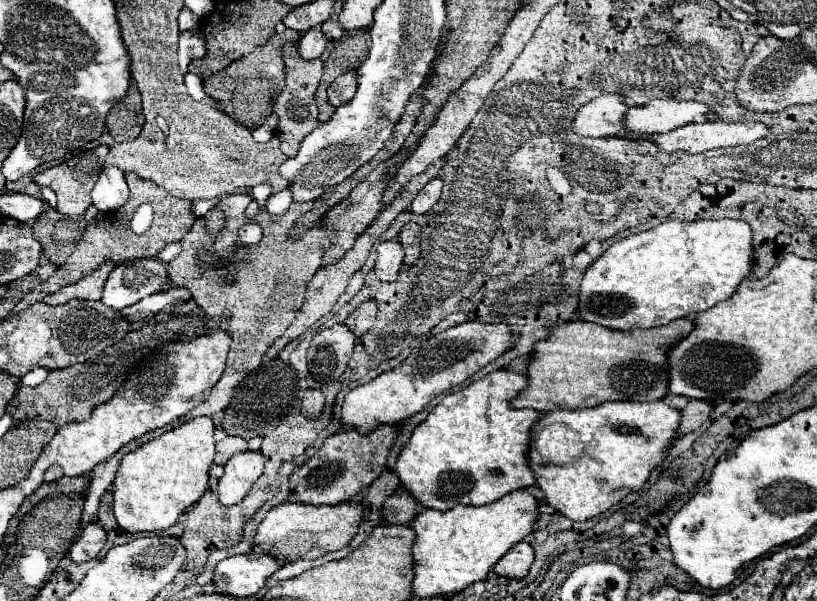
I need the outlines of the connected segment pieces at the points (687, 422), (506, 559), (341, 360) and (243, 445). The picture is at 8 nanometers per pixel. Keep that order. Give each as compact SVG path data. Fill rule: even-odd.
M690 400L686 404L686 408L680 412L682 420L680 420L678 436L684 436L684 434L698 430L708 420L710 412L712 412L712 404L708 404L706 400Z
M522 540L514 548L510 548L510 552L502 556L502 560L498 560L498 564L494 566L494 572L506 578L524 578L532 562L534 562L534 550L528 542Z
M334 324L318 332L308 348L308 368L316 382L328 384L336 382L352 356L356 336L346 328L346 324Z
M226 436L224 440L220 440L216 444L216 456L214 456L214 464L226 464L230 456L234 456L236 452L242 452L248 448L248 442L238 438L238 436Z

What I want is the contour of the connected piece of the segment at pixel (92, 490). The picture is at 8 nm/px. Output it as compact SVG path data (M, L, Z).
M170 424L170 426L166 426L166 428L160 428L160 430L154 430L154 432L146 434L144 438L140 438L140 440L132 442L126 450L122 450L122 452L118 452L118 454L114 454L114 458L112 458L112 460L106 460L104 464L100 464L100 466L94 470L94 474L92 474L92 484L90 484L88 494L86 494L86 504L84 504L84 514L82 514L82 528L90 522L90 518L92 518L92 516L94 516L94 512L98 510L98 502L100 502L102 494L104 494L104 492L110 488L110 484L114 482L114 474L116 474L116 470L118 470L120 458L122 458L124 454L128 454L130 450L138 448L142 442L146 442L146 440L150 440L150 438L160 436L162 432L166 432L166 430L170 430L170 428L172 428L172 424Z

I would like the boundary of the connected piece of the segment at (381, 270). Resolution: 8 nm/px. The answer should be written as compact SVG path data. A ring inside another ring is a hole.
M386 240L376 246L376 264L374 264L374 274L382 282L396 280L400 272L400 264L404 258L404 248L396 240Z

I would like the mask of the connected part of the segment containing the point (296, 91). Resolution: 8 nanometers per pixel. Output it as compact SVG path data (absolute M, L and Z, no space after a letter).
M288 44L284 48L284 60L286 60L286 86L280 92L280 96L274 102L274 112L278 114L278 138L280 138L280 150L286 156L296 156L300 142L304 136L308 136L314 128L318 128L318 108L314 102L314 92L318 88L318 82L322 78L322 60L304 60L294 44Z

